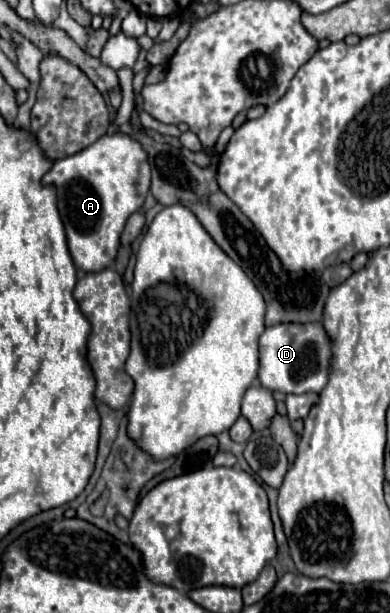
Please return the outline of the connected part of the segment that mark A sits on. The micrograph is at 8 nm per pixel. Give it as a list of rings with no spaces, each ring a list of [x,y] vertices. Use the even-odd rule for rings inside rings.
[[[124,133],[104,135],[80,153],[58,159],[42,181],[56,185],[58,209],[74,265],[86,273],[114,265],[124,225],[142,207],[150,189],[150,165],[142,145]]]

